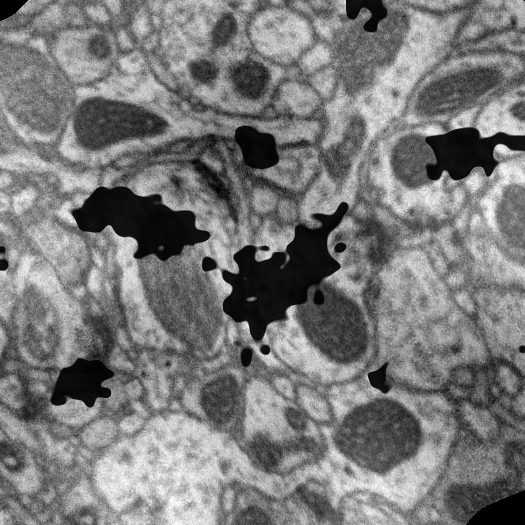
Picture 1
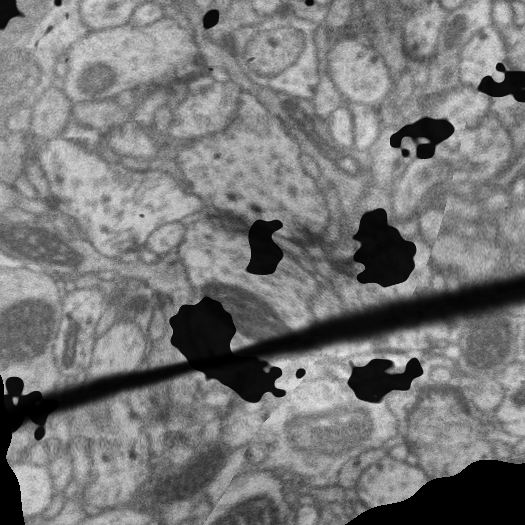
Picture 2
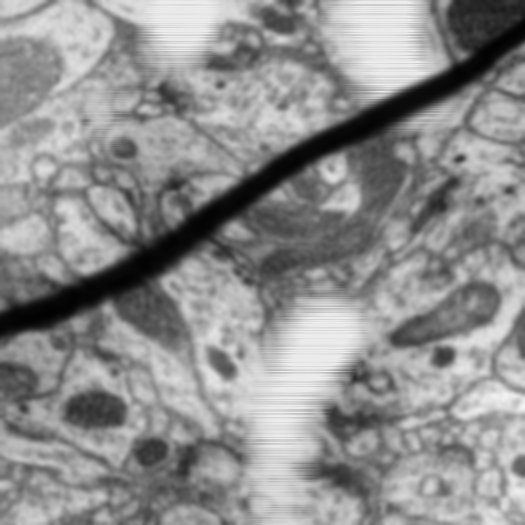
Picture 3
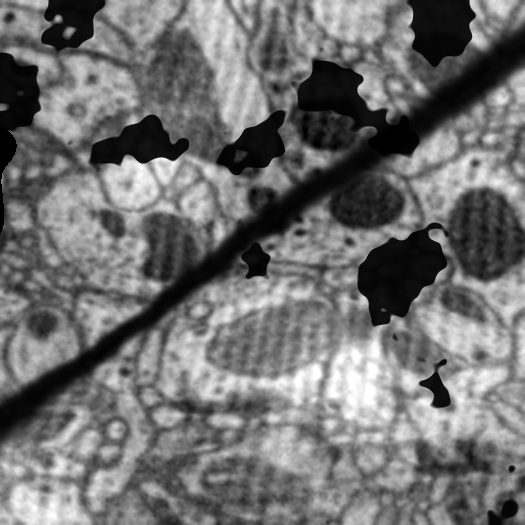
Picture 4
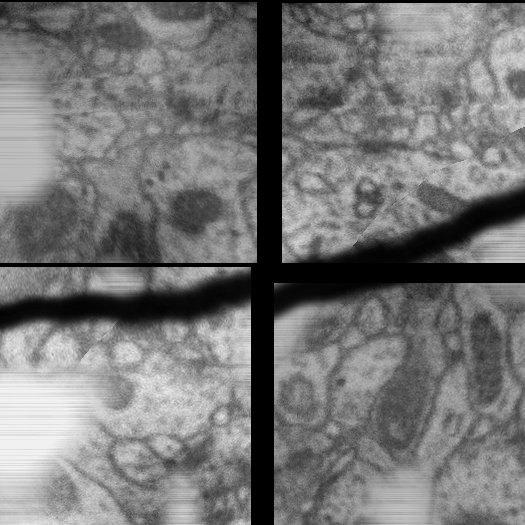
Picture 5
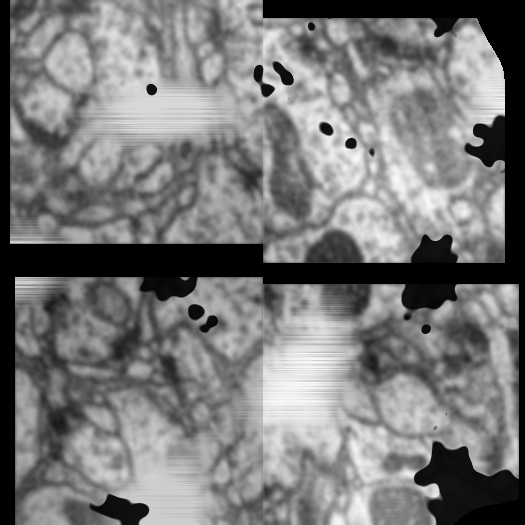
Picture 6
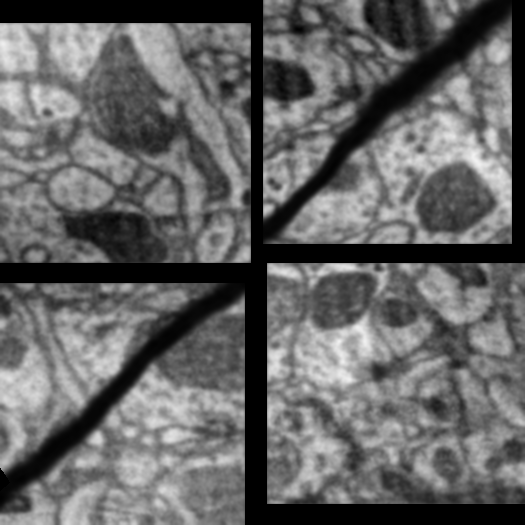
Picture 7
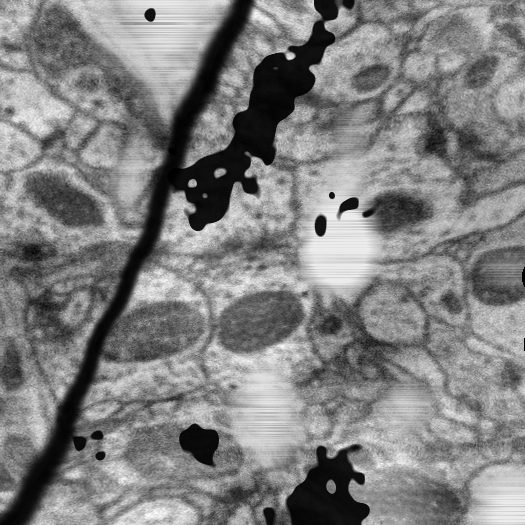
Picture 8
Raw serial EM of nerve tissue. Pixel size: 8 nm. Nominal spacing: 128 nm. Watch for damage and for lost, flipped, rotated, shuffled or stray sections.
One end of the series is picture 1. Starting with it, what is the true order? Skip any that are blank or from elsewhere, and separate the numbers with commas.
1, 4, 7, 8, 6, 2, 5, 3

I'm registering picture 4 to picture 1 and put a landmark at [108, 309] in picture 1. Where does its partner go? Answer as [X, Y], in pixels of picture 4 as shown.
[270, 416]

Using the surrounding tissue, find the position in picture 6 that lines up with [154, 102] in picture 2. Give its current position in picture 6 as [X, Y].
[190, 397]

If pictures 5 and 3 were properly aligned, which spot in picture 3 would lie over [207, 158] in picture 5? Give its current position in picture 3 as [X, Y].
[228, 406]

